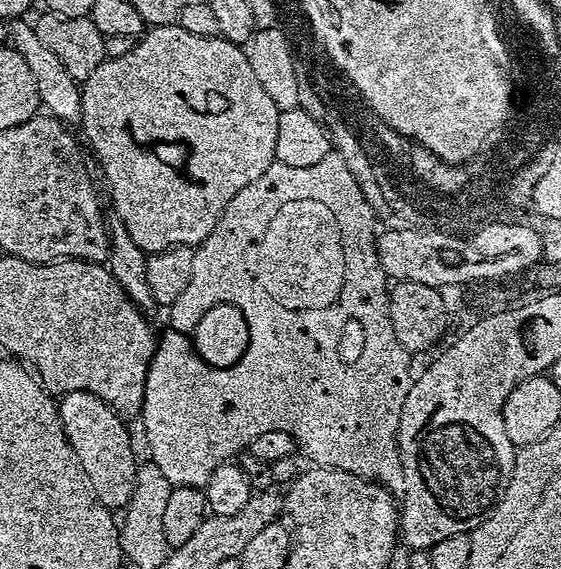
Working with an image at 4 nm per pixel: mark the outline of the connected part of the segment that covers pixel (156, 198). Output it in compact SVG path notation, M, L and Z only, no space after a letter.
M179 24L151 27L131 50L117 58L105 57L102 65L94 68L94 72L82 82L80 116L84 134L100 161L100 170L104 173L105 180L108 181L112 206L116 209L115 217L126 228L126 232L130 232L130 240L134 240L134 244L138 244L138 248L145 252L168 250L172 246L199 246L206 240L206 236L210 236L210 232L214 232L230 200L234 200L234 196L238 196L238 192L242 192L246 184L258 180L256 174L262 176L260 170L266 172L264 162L270 162L268 154L276 154L276 149L272 147L272 134L278 136L278 116L281 111L273 100L268 102L266 89L260 90L262 86L256 86L258 79L252 78L253 69L248 70L250 60L247 53L237 43L228 42L219 36L211 37L206 42L200 42L201 38L202 36L186 31Z

